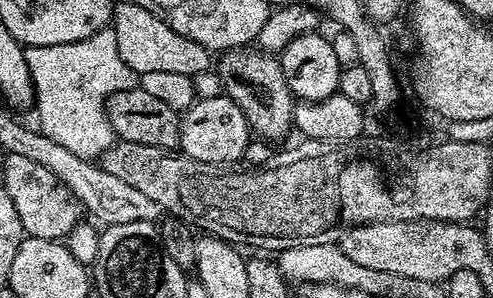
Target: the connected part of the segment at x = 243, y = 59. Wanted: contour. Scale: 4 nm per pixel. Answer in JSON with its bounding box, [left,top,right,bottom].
[215,49,295,141]

